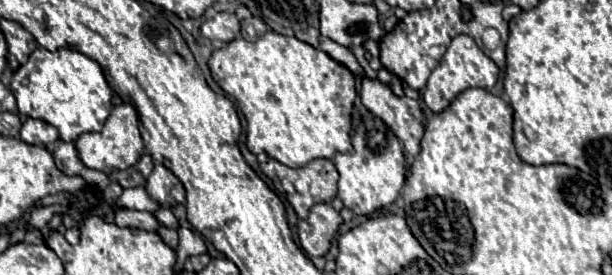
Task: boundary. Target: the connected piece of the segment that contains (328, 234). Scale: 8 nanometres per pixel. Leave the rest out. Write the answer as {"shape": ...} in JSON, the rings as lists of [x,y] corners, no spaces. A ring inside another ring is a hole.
{"shape":[[[315,204],[309,212],[309,218],[299,222],[301,248],[313,258],[325,256],[341,224],[343,218],[337,210],[333,210],[331,204]]]}

